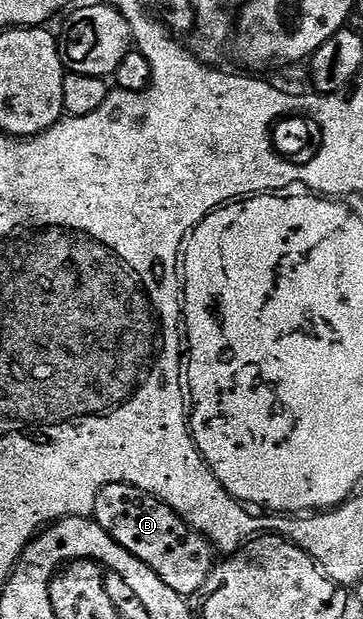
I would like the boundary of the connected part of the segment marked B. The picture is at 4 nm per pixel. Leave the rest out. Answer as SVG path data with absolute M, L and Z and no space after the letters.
M108 483L95 497L92 518L119 546L143 561L182 597L201 591L215 566L215 548L205 536L184 523L166 503L130 483Z

